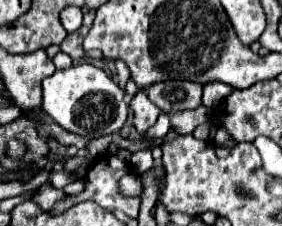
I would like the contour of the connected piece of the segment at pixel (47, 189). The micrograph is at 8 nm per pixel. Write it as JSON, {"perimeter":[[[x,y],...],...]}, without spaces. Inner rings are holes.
{"perimeter":[[[42,184],[42,186],[34,192],[34,196],[32,196],[32,200],[34,200],[42,210],[50,210],[56,202],[60,202],[60,200],[64,200],[64,198],[68,198],[64,192],[56,190],[56,188],[48,186],[48,184]]]}

